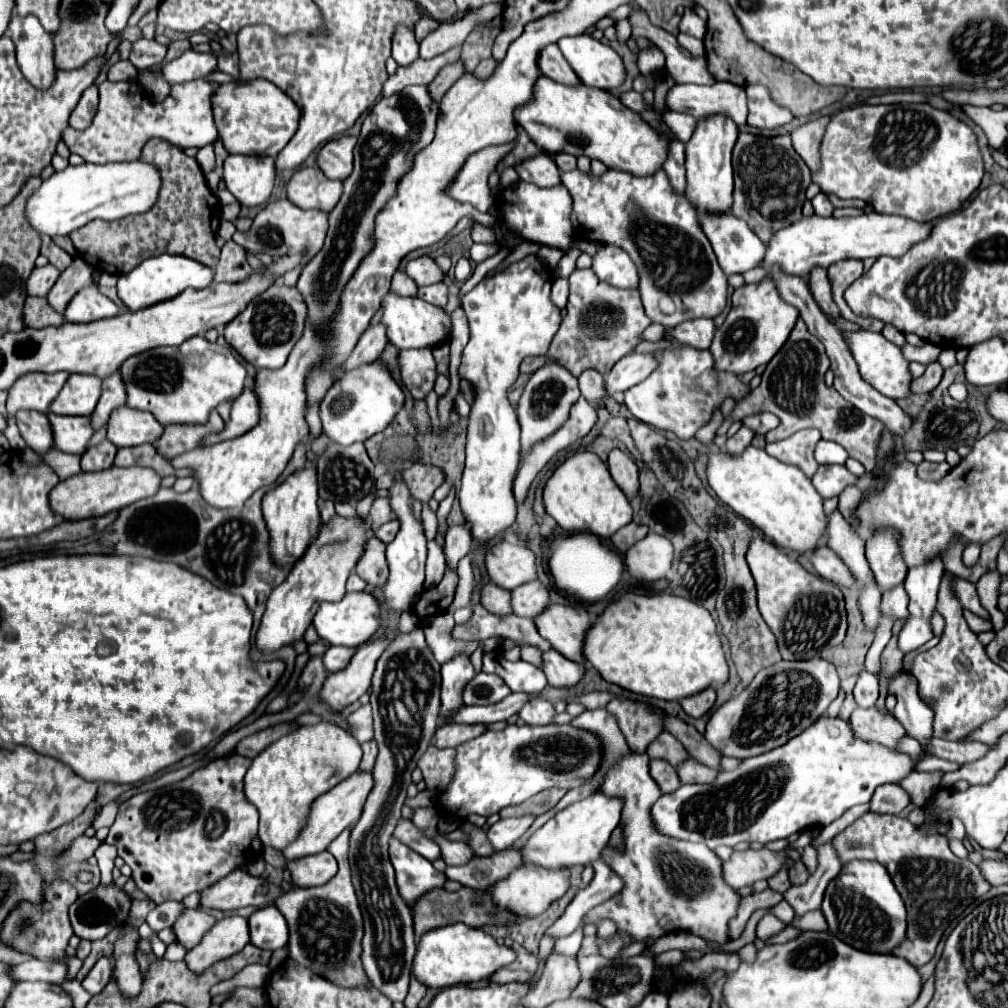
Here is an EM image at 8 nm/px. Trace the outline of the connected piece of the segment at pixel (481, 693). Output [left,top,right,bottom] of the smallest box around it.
[463,671,511,705]

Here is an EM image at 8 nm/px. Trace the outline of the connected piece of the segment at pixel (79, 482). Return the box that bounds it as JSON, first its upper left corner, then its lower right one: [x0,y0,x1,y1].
[49,467,161,519]

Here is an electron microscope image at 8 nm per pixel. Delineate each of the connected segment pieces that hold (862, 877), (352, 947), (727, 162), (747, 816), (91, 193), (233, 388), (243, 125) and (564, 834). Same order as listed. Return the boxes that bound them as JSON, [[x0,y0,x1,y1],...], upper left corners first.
[[821,861,907,953],[275,827,371,989],[687,113,739,213],[651,715,917,849],[25,161,161,235],[121,337,245,425],[213,79,299,155],[523,791,623,869]]

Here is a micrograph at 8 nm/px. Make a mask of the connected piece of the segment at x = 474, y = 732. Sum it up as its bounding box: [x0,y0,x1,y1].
[433,723,485,749]

